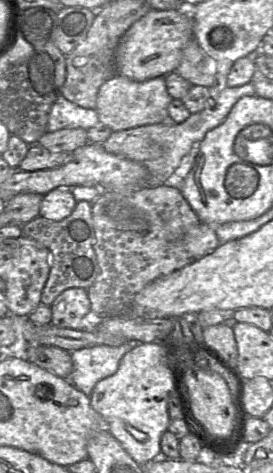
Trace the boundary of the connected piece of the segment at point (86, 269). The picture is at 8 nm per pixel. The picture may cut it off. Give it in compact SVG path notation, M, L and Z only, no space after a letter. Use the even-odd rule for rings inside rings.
M77 202L73 212L61 221L52 221L38 216L21 228L21 236L40 242L51 254L50 272L41 294L42 304L51 306L63 291L74 287L87 290L95 282L100 273L100 267L93 248L95 230L90 202Z

